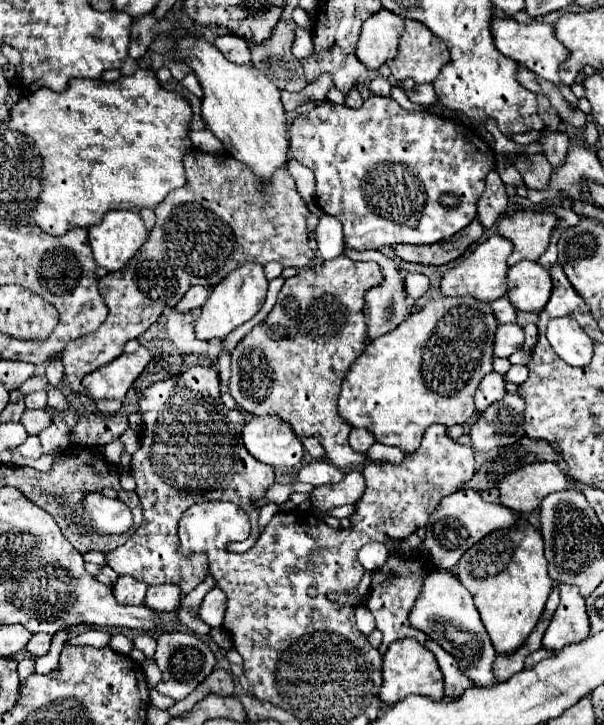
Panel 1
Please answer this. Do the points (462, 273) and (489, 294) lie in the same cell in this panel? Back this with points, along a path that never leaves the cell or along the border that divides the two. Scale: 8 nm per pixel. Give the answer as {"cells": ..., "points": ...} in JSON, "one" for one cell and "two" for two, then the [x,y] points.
{"cells":"one","points":[[484,285]]}

